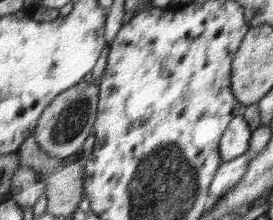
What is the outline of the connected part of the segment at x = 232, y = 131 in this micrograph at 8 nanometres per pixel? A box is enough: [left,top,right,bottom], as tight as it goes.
[219,116,252,162]

